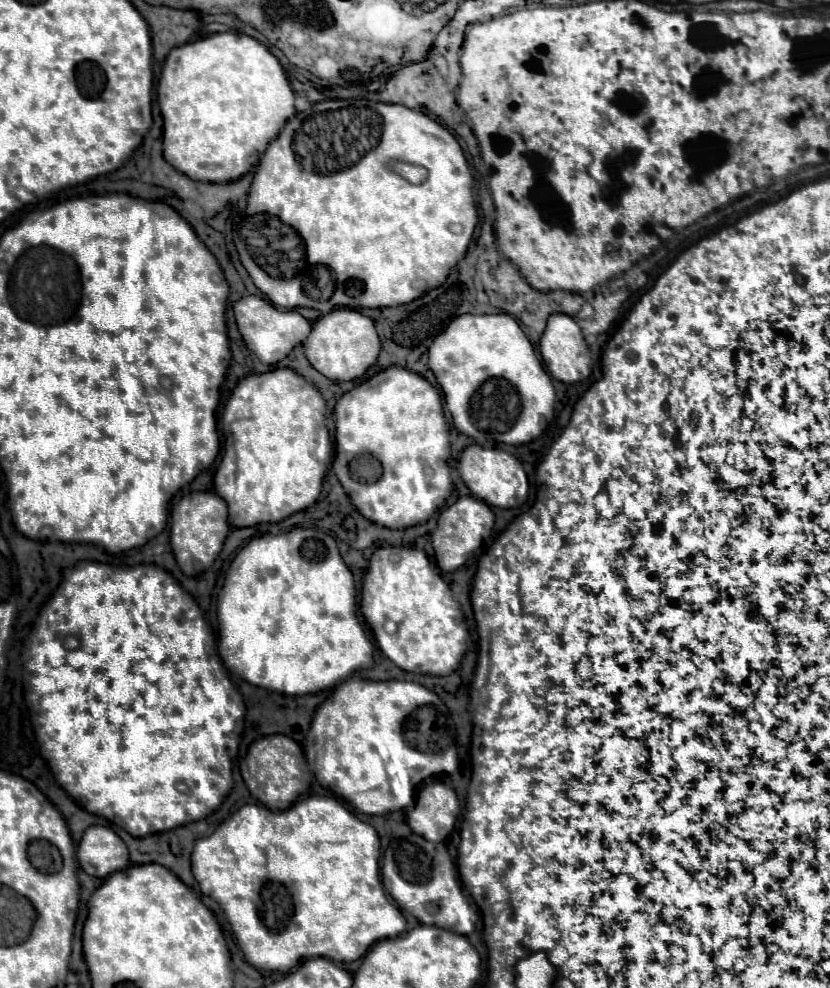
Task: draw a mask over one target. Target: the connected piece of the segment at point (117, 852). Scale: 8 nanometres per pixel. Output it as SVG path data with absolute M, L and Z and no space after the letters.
M90 826L78 844L80 868L96 878L106 878L128 866L128 848L112 828Z

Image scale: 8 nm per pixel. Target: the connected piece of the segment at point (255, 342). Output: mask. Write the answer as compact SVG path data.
M242 296L234 304L234 314L236 314L236 322L238 322L238 328L244 336L246 346L264 364L274 364L274 362L282 360L296 344L302 344L304 338L312 330L310 322L304 316L300 316L296 310L280 310L258 296Z

